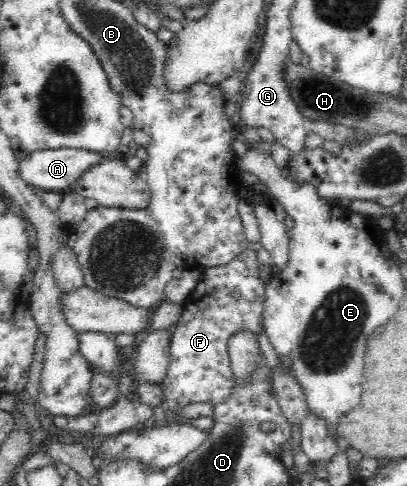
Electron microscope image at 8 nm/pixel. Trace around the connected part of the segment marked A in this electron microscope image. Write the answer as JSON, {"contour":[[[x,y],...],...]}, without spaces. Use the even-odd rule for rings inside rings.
{"contour":[[[57,148],[47,149],[45,151],[35,151],[27,155],[26,159],[19,160],[18,175],[22,181],[27,182],[33,188],[41,188],[47,191],[66,192],[70,190],[78,178],[89,171],[95,165],[101,164],[109,159],[111,155],[103,155],[97,152],[80,150],[77,148]]]}

